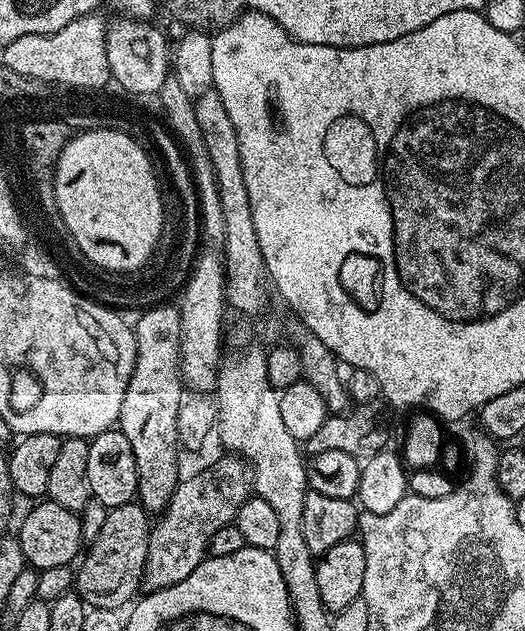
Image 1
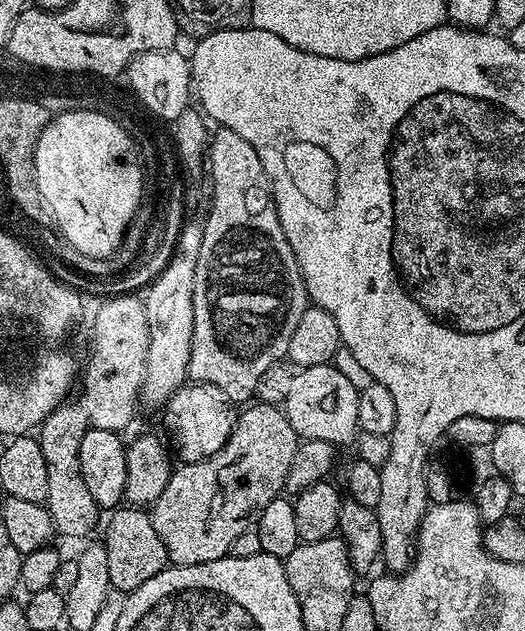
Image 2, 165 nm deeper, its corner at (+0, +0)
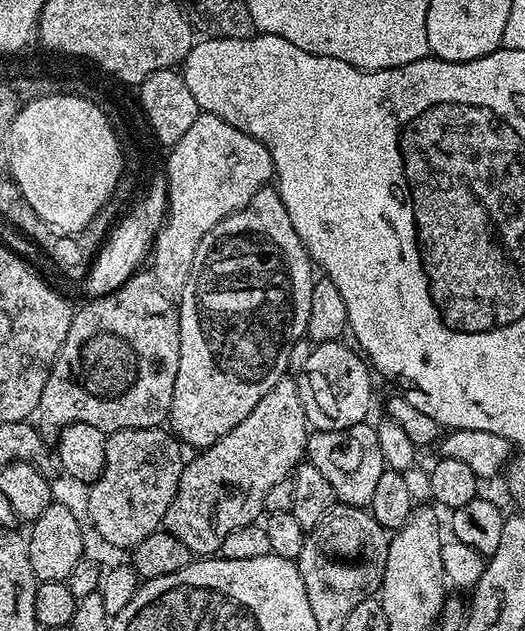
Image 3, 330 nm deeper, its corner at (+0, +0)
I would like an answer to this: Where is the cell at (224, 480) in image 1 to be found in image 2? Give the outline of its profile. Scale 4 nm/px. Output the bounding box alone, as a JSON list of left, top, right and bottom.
[150,404,298,566]

